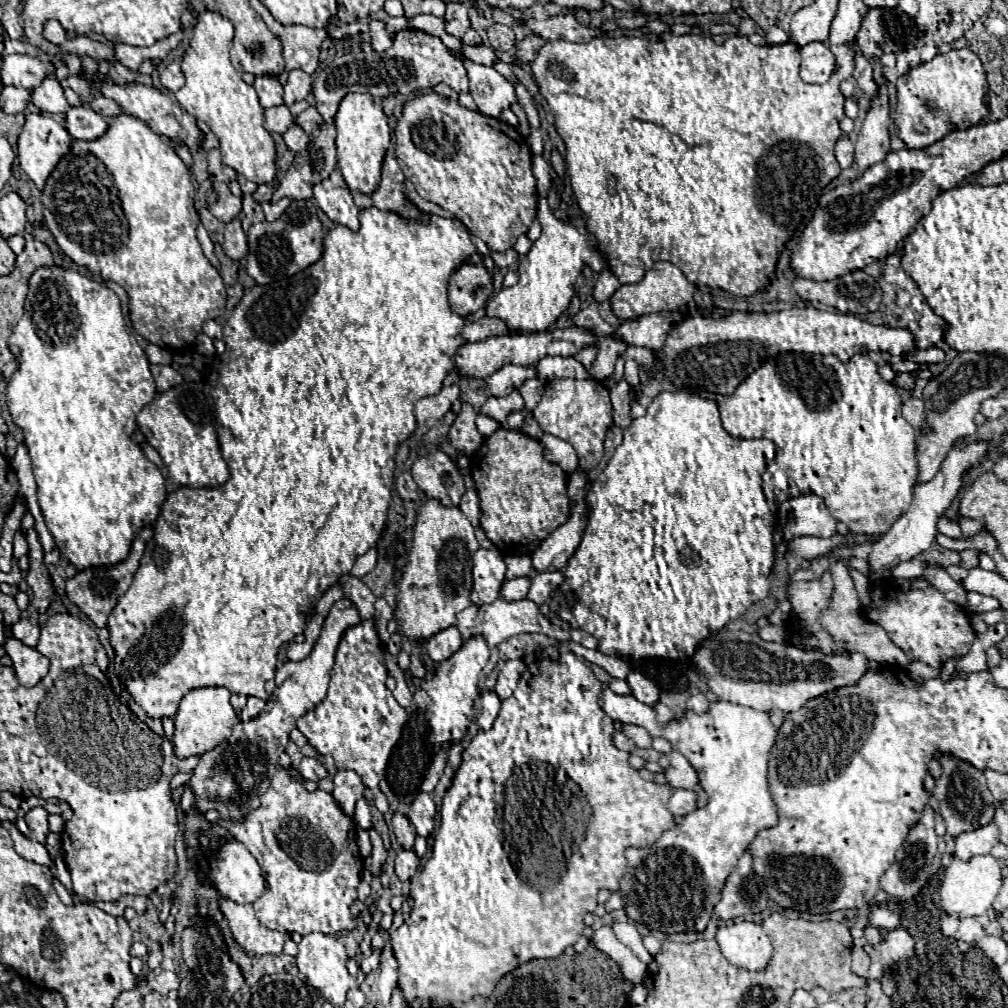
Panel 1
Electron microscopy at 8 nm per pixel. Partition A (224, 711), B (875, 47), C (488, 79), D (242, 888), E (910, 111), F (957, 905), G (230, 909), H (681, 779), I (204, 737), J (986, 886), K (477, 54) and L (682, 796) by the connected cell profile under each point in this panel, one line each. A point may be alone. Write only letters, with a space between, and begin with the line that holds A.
A I
B
C
D
E
F J
G
H
K
L

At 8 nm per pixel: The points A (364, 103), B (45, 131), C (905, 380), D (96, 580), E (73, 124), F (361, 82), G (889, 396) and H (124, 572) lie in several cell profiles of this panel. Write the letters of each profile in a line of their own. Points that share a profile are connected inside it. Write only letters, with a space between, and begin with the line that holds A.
A
B
C
D H
E
F
G

